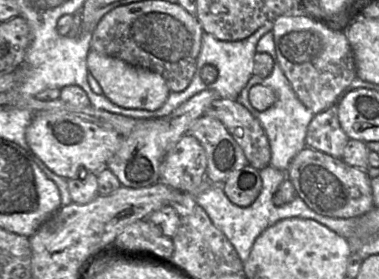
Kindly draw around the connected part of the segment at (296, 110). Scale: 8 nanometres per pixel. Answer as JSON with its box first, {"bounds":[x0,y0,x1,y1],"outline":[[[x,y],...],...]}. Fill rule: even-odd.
{"bounds":[236,31,314,172],"outline":[[[272,31],[266,33],[259,40],[256,46],[257,53],[267,53],[273,59],[273,70],[268,77],[261,78],[253,75],[246,86],[240,92],[236,101],[247,108],[250,113],[259,120],[267,135],[270,150],[271,160],[270,165],[278,170],[287,172],[287,168],[292,159],[306,147],[306,132],[309,123],[314,117],[314,114],[307,109],[304,104],[298,99],[292,86],[284,75],[275,51],[274,34]],[[255,85],[263,85],[271,88],[277,94],[276,102],[264,111],[256,110],[249,101],[249,91]]]}

